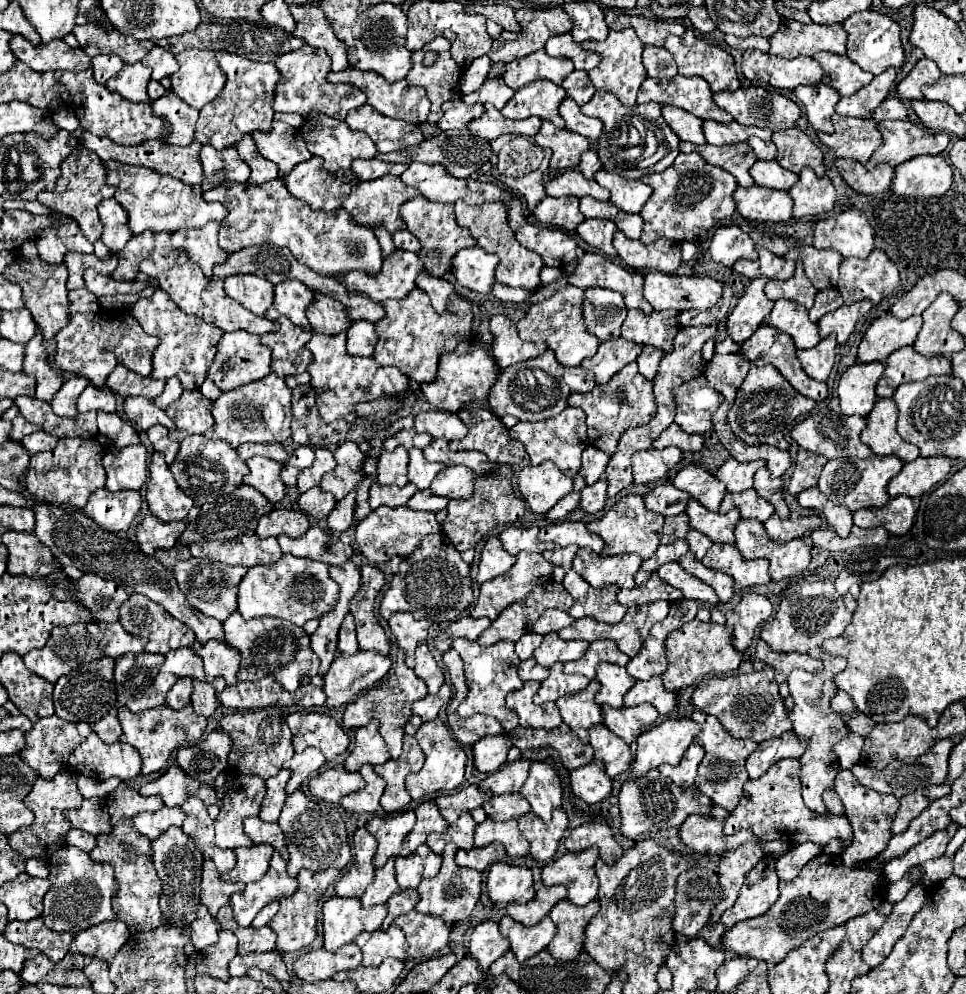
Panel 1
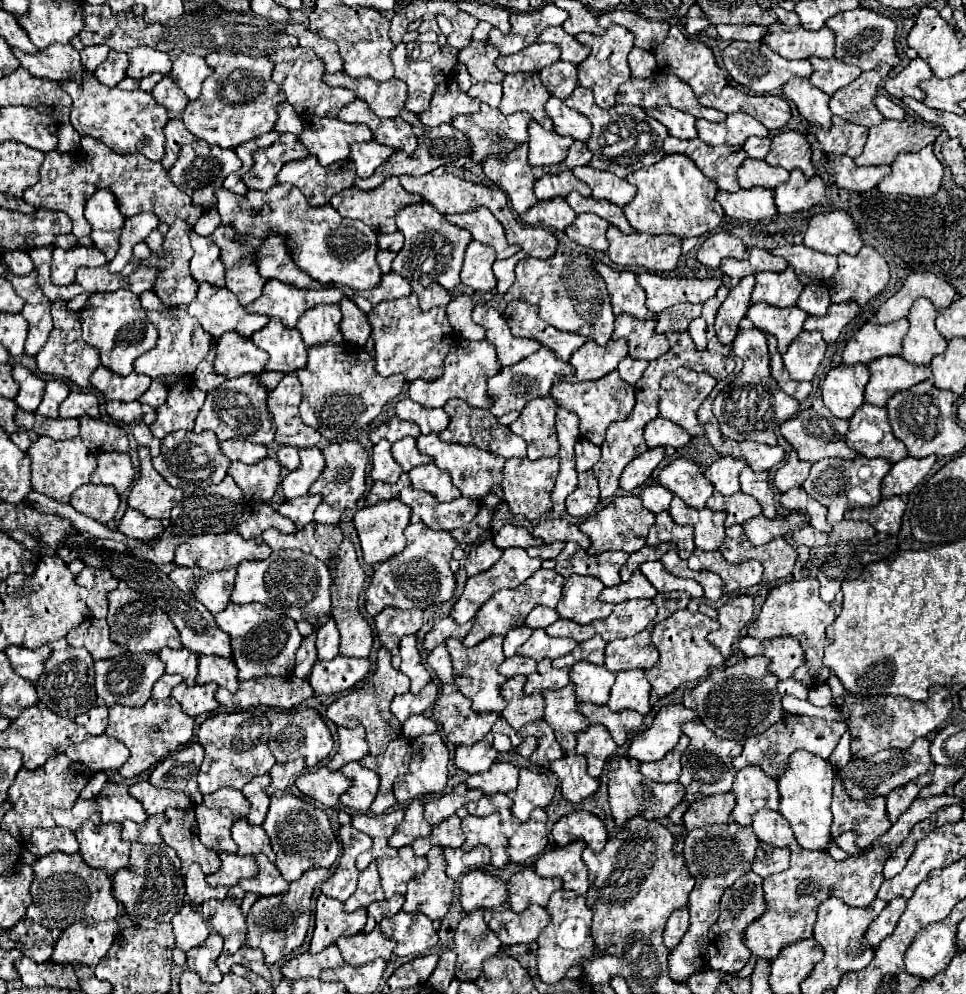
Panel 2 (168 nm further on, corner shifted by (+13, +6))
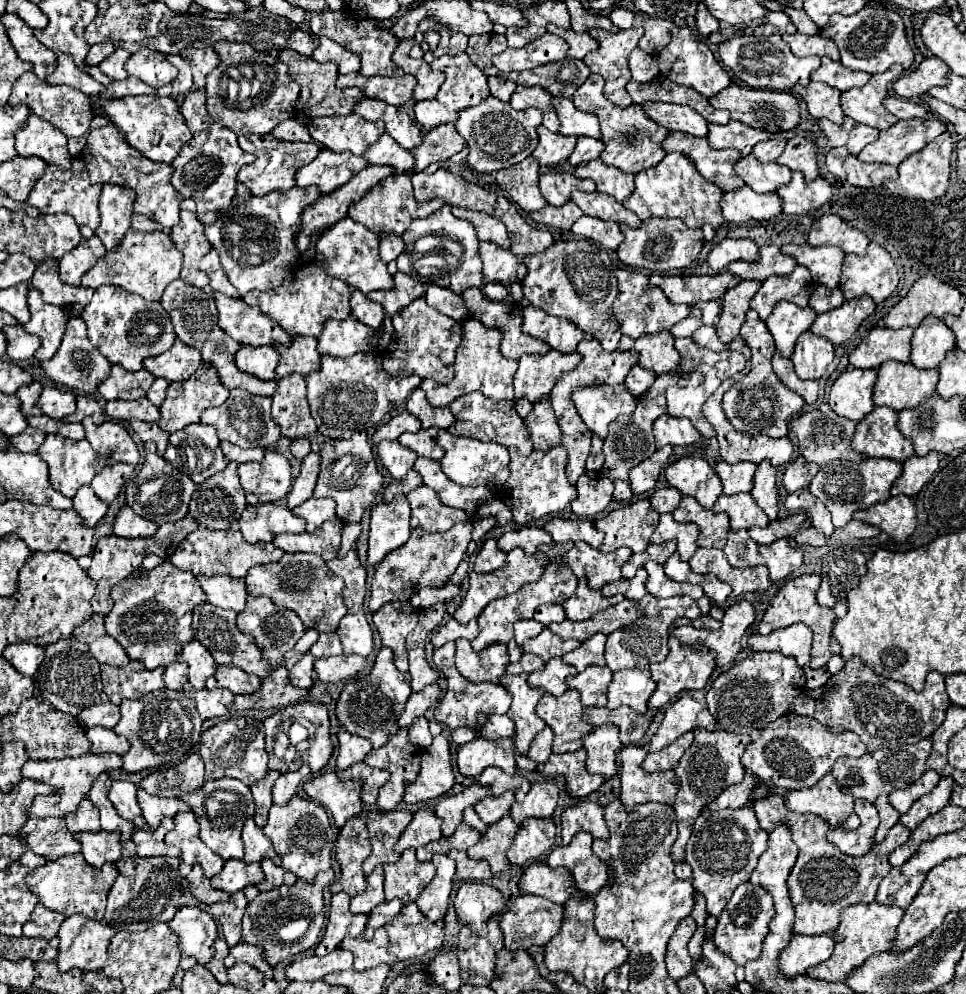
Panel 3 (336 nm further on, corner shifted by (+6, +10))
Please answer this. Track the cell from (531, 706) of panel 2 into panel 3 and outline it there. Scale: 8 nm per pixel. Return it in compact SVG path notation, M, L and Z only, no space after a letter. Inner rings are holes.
M504 674L500 678L500 684L512 694L512 706L508 710L508 716L514 720L516 724L516 748L514 752L524 754L528 750L528 744L532 742L532 738L544 728L544 720L536 714L536 704L542 698L544 690L542 688L530 688L526 684L528 676L512 676L512 674Z

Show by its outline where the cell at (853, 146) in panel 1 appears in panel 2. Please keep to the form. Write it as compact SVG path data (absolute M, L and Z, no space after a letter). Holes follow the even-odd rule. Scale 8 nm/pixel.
M833 118L833 126L829 130L821 128L819 124L811 124L813 134L823 144L823 150L829 154L845 154L851 158L857 158L863 152L865 140L867 140L867 128L859 124L845 122L841 118Z

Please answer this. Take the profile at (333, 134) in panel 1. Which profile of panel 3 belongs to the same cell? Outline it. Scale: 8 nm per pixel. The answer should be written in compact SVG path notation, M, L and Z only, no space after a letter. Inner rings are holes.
M356 114L312 118L306 124L314 142L332 152L352 152L362 156L384 134L384 122L368 122Z

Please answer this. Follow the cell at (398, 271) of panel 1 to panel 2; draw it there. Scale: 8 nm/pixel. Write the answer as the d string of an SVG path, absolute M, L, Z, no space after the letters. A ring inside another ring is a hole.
M389 272L389 274L383 274L381 284L377 288L360 291L357 294L367 298L373 306L377 306L383 300L397 300L397 298L409 296L411 294L411 284L407 280L403 280L399 274Z

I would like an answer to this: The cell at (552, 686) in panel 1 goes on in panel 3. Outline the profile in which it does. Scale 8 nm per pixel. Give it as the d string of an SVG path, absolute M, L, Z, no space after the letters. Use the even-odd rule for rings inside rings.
M552 658L542 670L536 670L528 676L528 684L532 688L544 688L552 696L560 696L566 692L566 678L572 674L576 674L576 668L564 664L562 658Z

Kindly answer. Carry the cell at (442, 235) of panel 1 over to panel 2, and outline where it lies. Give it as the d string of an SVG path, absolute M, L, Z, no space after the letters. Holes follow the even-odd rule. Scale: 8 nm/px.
M419 202L419 204L413 204L413 206L405 206L403 210L399 210L395 220L397 220L399 232L405 236L405 246L401 248L401 252L397 252L397 256L393 260L393 272L401 274L409 282L413 282L413 280L421 282L423 286L439 284L445 290L457 288L461 284L459 272L461 272L465 248L471 242L471 234L463 228L457 228L457 226L449 224L445 220L445 216L439 214L429 202ZM441 250L443 250L443 270L421 270L425 260L429 256L437 258Z

